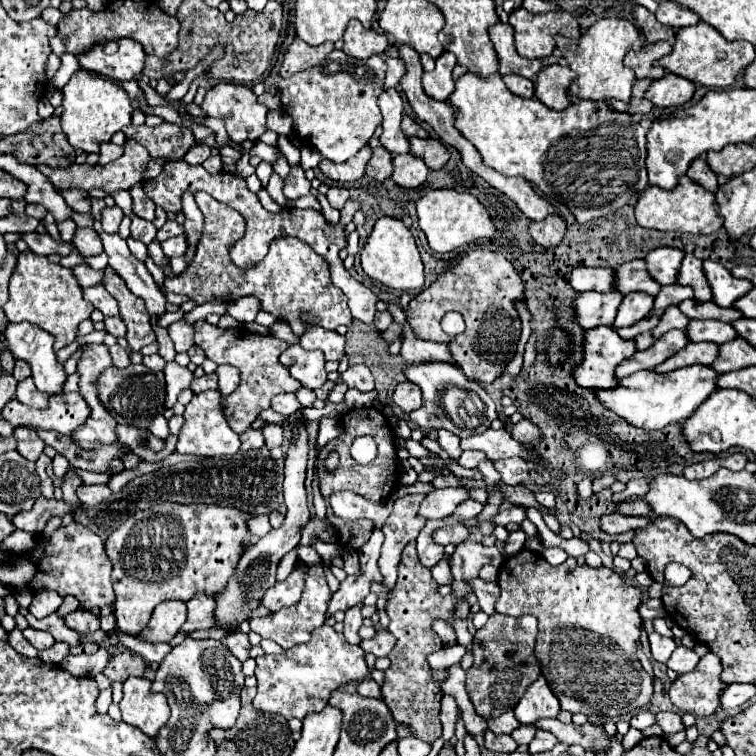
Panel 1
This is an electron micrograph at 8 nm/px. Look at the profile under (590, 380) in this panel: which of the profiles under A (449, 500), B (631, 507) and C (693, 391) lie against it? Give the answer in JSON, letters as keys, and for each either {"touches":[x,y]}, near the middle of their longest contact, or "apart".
{"A":"apart","B":"apart","C":{"touches":[608,388]}}

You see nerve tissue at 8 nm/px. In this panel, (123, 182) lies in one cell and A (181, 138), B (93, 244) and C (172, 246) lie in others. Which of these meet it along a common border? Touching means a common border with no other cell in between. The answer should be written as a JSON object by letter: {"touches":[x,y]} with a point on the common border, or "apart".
{"A":{"touches":[141,145]},"B":"apart","C":"apart"}

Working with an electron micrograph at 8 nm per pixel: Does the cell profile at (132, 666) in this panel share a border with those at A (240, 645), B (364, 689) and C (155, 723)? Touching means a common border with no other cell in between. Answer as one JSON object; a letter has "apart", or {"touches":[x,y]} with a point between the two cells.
{"A":"apart","B":"apart","C":{"touches":[132,676]}}

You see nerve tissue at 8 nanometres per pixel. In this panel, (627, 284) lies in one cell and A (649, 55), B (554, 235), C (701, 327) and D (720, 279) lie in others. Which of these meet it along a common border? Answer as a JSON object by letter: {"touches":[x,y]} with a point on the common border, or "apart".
{"A":"apart","B":"apart","C":"apart","D":"apart"}

